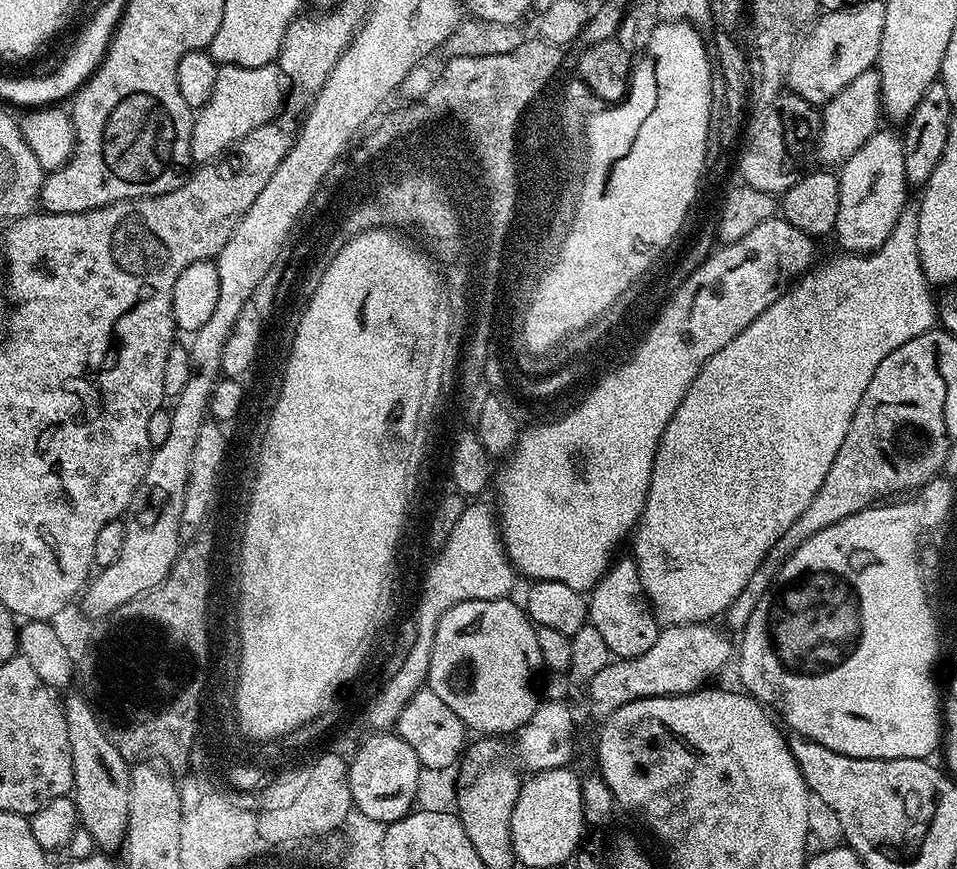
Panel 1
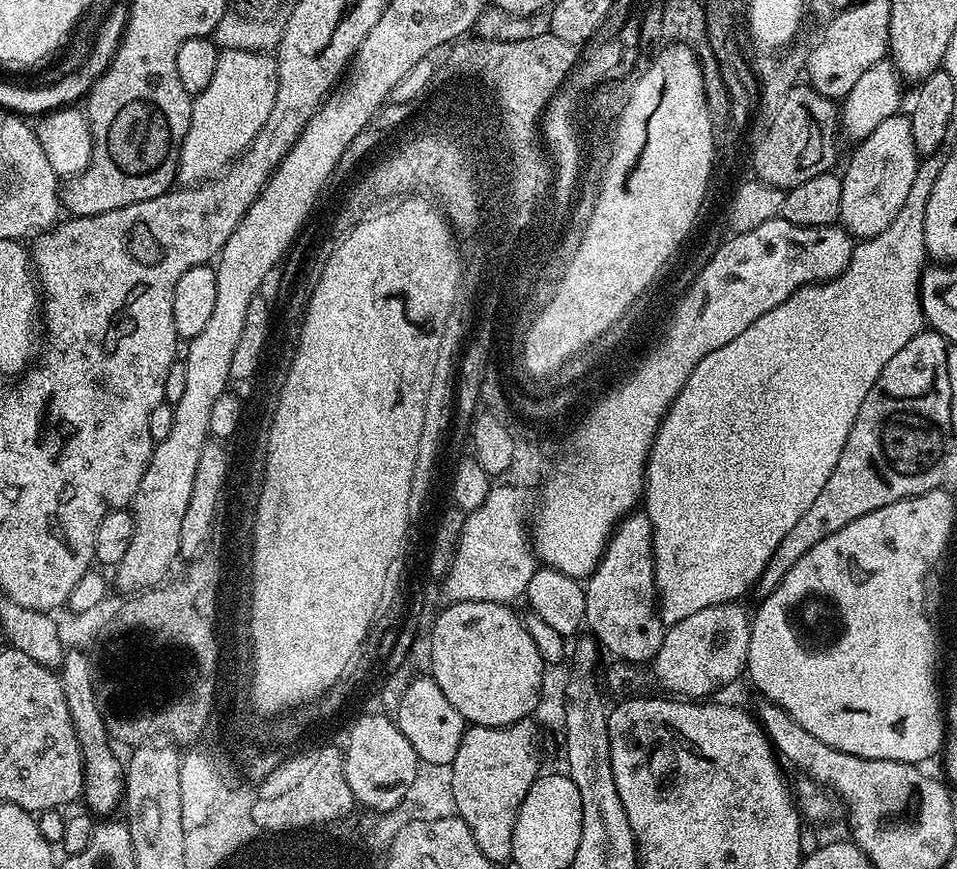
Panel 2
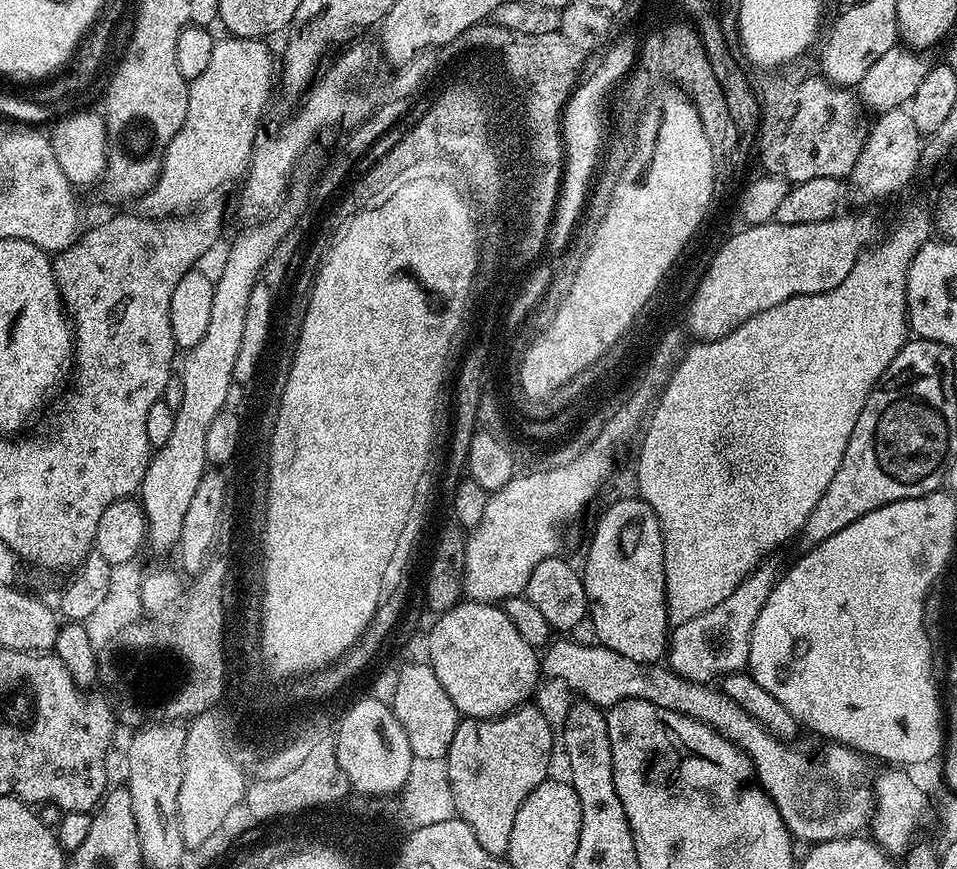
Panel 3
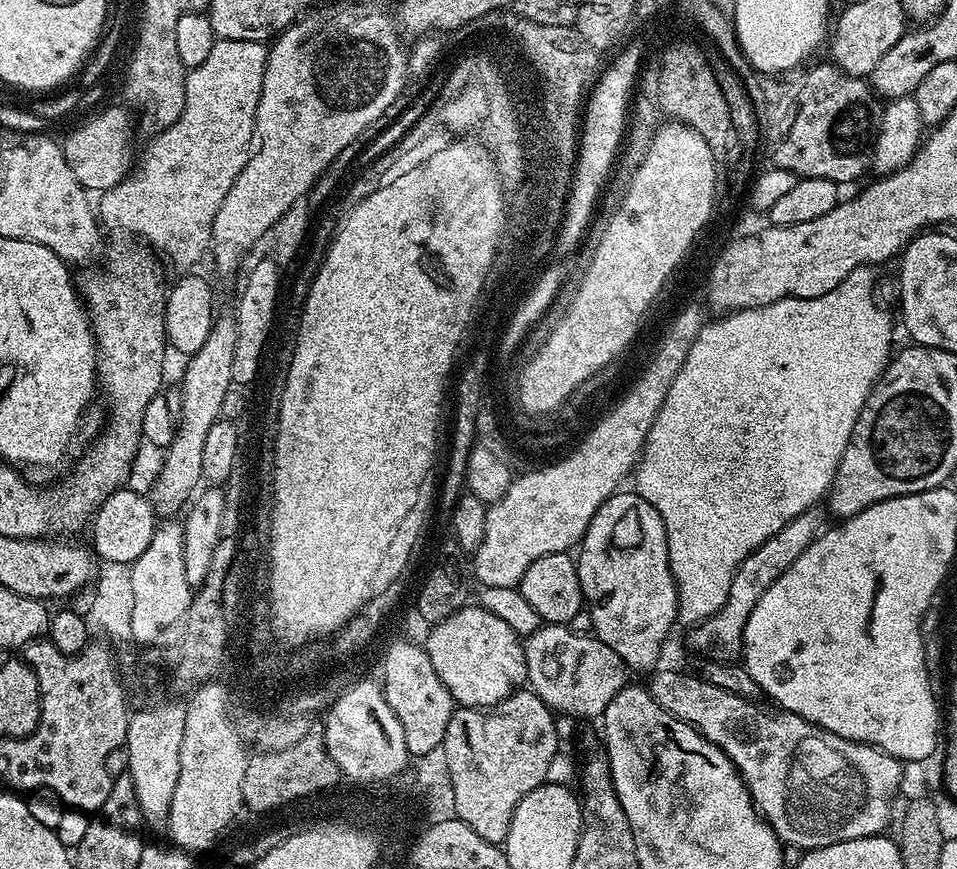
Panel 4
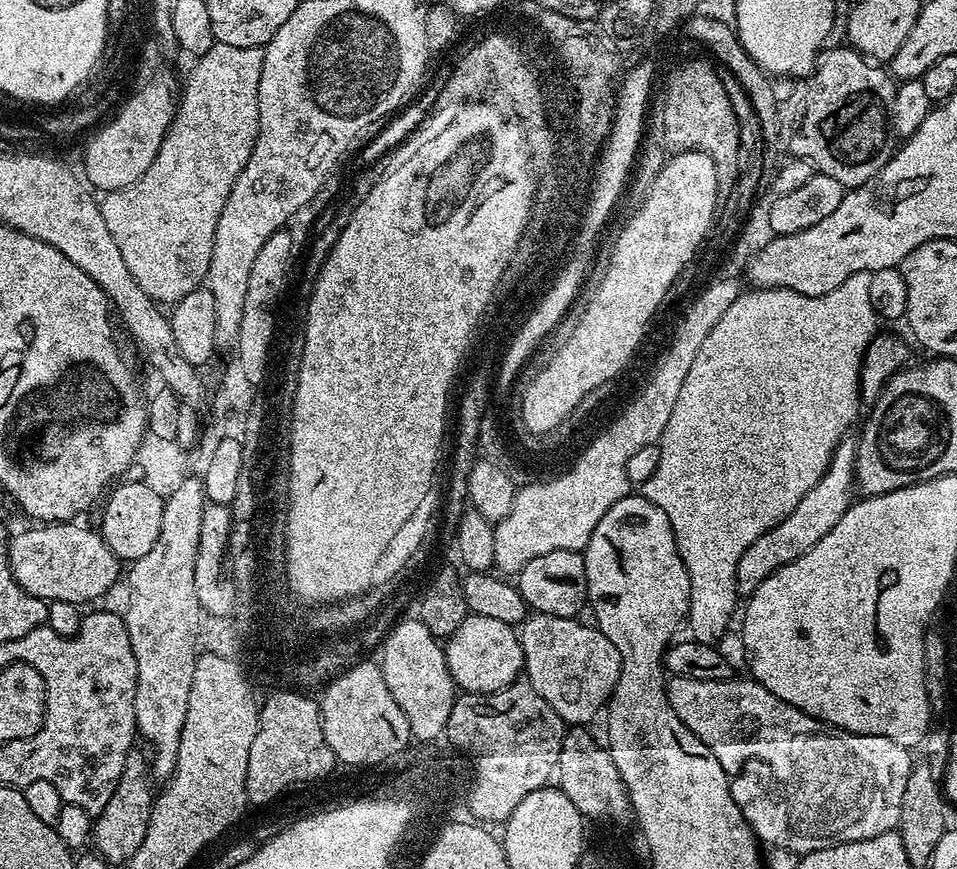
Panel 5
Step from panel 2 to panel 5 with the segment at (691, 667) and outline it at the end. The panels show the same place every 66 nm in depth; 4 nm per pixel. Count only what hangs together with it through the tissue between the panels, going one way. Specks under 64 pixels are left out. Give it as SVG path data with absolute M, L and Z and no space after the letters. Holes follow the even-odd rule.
M845 438L834 450L828 469L812 487L810 494L806 494L806 498L802 498L802 502L798 502L794 510L790 510L783 522L766 530L766 534L762 534L762 538L758 538L758 542L754 542L746 550L746 554L742 554L736 571L739 591L750 594L758 590L758 586L762 586L762 582L766 582L766 578L770 578L770 574L777 572L783 564L802 558L802 554L806 554L814 545L822 542L822 538L826 538L826 534L830 534L830 530L838 526L838 518L842 518L842 514L846 514L848 507L854 503L855 484L856 440Z

